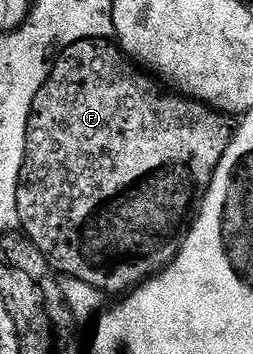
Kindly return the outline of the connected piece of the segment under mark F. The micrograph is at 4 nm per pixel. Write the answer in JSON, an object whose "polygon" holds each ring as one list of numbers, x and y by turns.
{"polygon":[[90,38,73,44,55,59,50,76,45,80,41,92,37,92,37,100,33,100,27,125,25,160,17,188,17,212,22,233,44,254,52,271,58,272,63,278,85,280,85,284,93,284,93,288,100,290,104,296,130,294,147,279,163,273,183,247,183,241,191,231,191,225,195,223,209,192,209,184,217,172,217,164,221,164,221,156,225,156,225,148,229,148,231,143,231,122,228,115,213,110,210,106,204,106,203,103,178,93,168,92,154,77,148,76,128,58,114,41]]}

